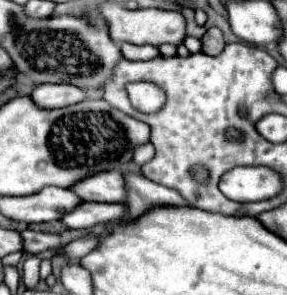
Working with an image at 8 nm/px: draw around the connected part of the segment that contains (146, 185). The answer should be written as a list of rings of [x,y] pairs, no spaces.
[[[124,173],[128,189],[128,219],[134,221],[154,207],[188,207],[188,203],[178,195],[178,191],[158,185],[142,175]]]

